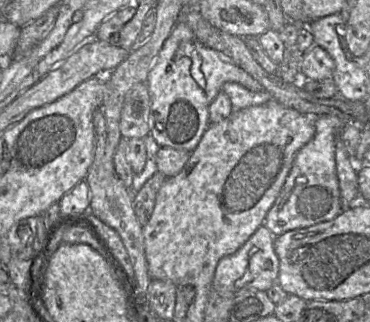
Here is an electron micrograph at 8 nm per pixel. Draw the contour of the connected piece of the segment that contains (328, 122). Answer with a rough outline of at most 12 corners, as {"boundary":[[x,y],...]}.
{"boundary":[[314,118],[264,225],[278,237],[342,212],[336,139]]}

